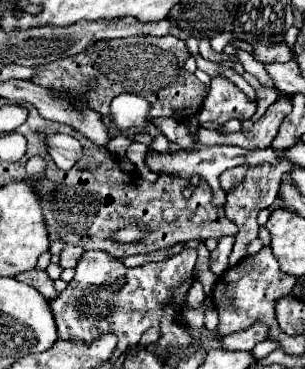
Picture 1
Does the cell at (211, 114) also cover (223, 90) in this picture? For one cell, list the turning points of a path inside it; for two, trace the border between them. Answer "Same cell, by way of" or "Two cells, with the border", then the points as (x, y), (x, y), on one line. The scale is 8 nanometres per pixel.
Same cell, by way of (211, 104)

